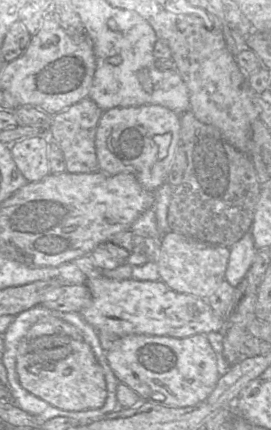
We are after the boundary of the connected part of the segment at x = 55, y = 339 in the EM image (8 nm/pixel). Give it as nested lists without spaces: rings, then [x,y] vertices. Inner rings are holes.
[[[53,316],[40,319],[20,340],[16,373],[24,389],[65,411],[97,409],[107,397],[104,372],[91,347],[75,326]]]

